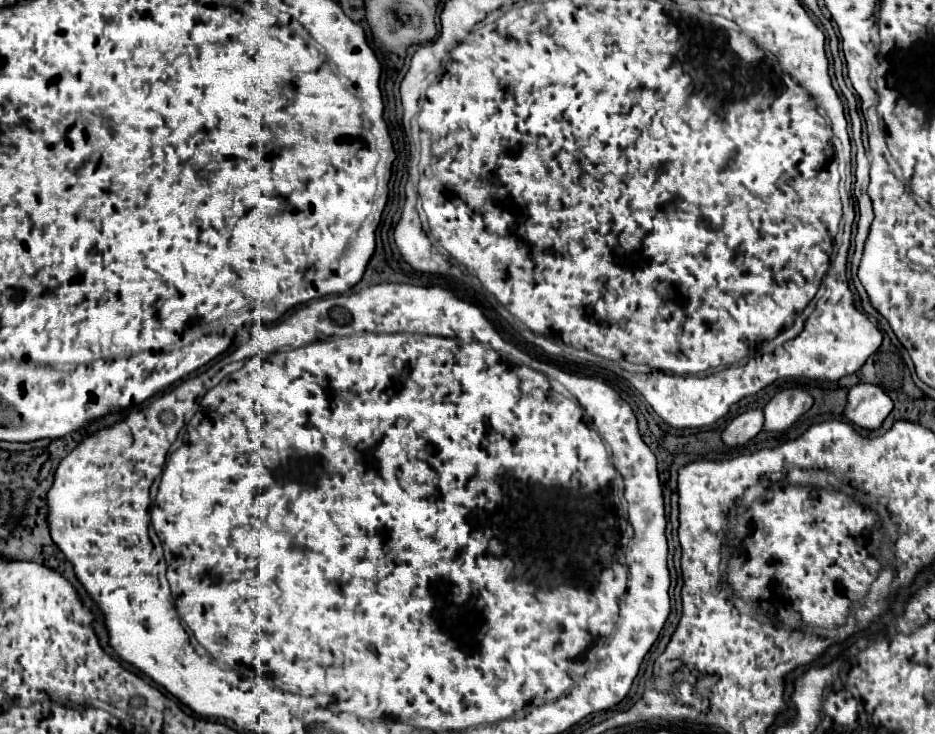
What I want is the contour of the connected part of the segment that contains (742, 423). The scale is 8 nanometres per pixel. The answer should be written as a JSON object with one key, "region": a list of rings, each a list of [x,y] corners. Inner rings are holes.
{"region":[[[760,408],[748,410],[730,422],[730,426],[722,434],[722,440],[730,446],[744,444],[750,438],[754,438],[762,430],[762,426],[764,426],[764,412]]]}

